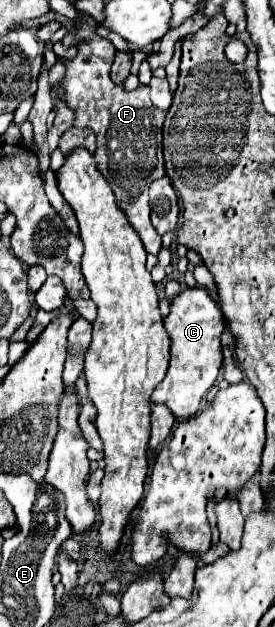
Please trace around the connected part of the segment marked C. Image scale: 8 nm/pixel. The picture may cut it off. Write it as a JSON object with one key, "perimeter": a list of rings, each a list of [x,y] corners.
{"perimeter":[[[192,287],[180,291],[170,305],[170,315],[164,319],[164,327],[172,339],[170,367],[164,381],[154,389],[152,403],[164,403],[178,419],[188,419],[198,413],[202,397],[214,385],[222,367],[220,335],[226,327],[226,319],[218,303],[204,287]]]}

